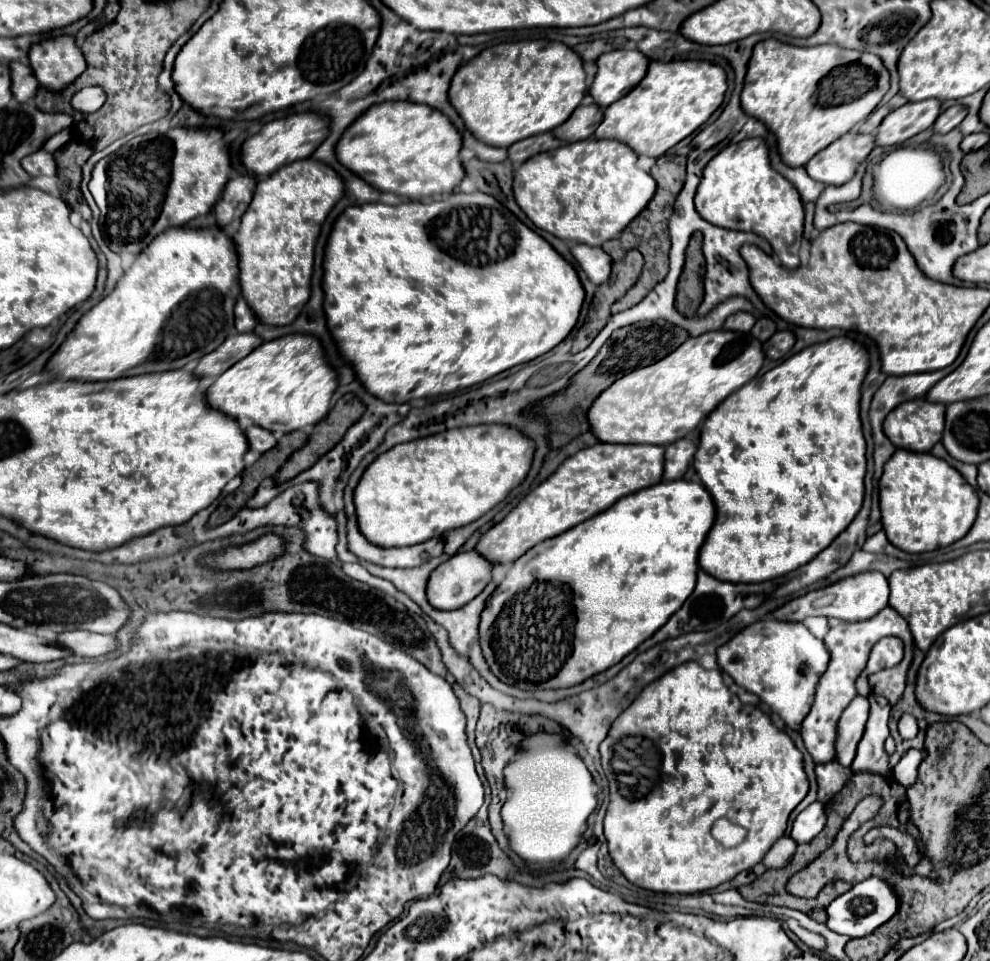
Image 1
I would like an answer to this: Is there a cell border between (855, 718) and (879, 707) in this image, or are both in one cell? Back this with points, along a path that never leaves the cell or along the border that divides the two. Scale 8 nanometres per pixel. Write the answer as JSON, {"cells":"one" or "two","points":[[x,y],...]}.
{"cells":"two","points":[[849,768],[854,760],[858,743],[862,739],[869,717],[870,704],[868,698]]}

